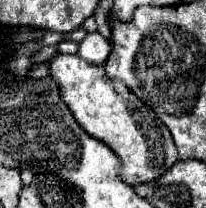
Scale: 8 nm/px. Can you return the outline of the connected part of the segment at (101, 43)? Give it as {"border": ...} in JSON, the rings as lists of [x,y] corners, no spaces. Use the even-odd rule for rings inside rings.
{"border":[[[87,33],[87,37],[79,43],[79,57],[93,65],[103,65],[111,53],[111,45],[99,33]]]}

